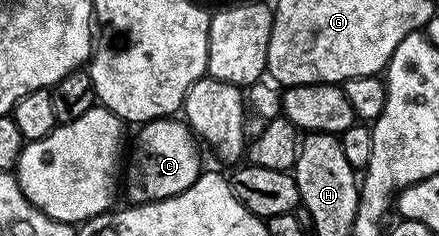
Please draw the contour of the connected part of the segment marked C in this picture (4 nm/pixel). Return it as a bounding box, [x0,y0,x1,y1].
[122,117,202,205]

